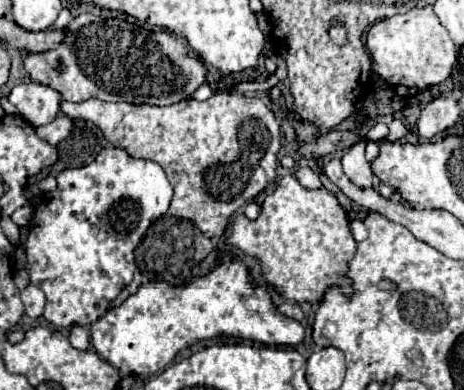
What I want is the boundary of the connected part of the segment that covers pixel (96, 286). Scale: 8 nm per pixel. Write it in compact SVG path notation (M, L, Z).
M105 147L93 163L79 169L65 169L57 175L57 189L45 193L33 215L29 239L25 243L29 259L29 279L37 285L45 297L45 321L55 327L93 325L103 313L107 313L111 301L133 281L135 247L143 233L167 213L173 197L173 189L155 161L133 159L127 151L117 147Z

